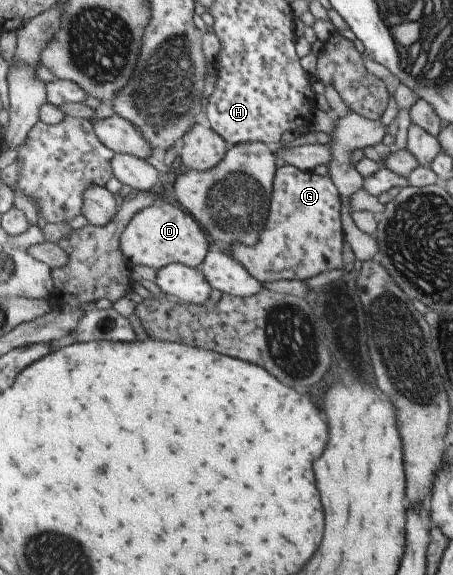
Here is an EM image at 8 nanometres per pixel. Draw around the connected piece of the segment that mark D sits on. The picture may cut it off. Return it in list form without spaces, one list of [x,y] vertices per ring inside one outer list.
[[[160,202],[137,213],[120,238],[120,249],[129,264],[159,271],[177,263],[199,267],[208,258],[210,243],[207,233],[189,213],[184,213],[182,207]]]

